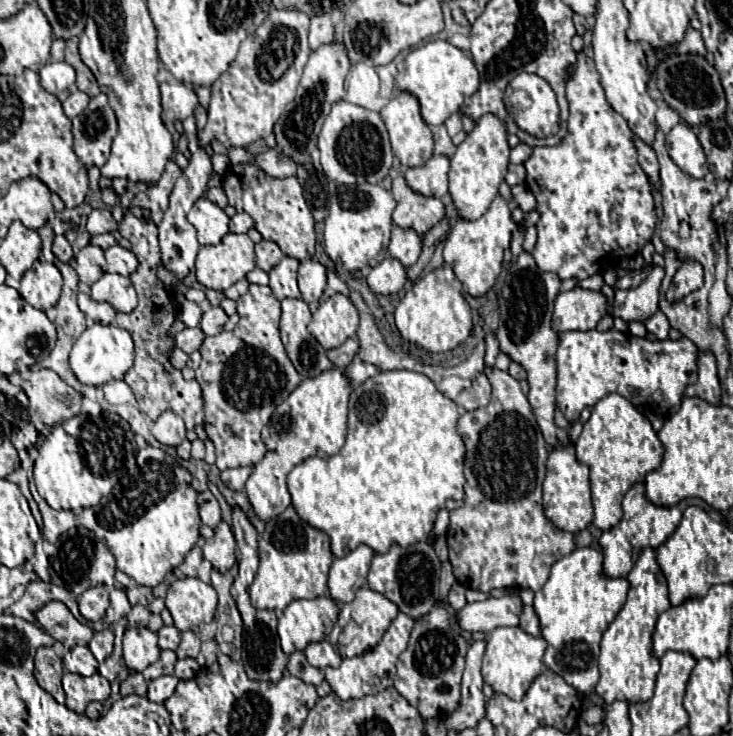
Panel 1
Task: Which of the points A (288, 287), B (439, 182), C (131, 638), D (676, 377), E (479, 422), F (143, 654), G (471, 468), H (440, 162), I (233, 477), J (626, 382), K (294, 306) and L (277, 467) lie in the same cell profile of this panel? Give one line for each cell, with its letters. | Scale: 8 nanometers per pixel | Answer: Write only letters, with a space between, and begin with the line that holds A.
A
B H
C F
D J
E G
I
K
L

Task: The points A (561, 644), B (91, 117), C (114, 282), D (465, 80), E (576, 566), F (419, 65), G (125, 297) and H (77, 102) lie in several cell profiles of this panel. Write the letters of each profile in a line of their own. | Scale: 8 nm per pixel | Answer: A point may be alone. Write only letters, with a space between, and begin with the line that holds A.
A E
B
C G
D F
H

